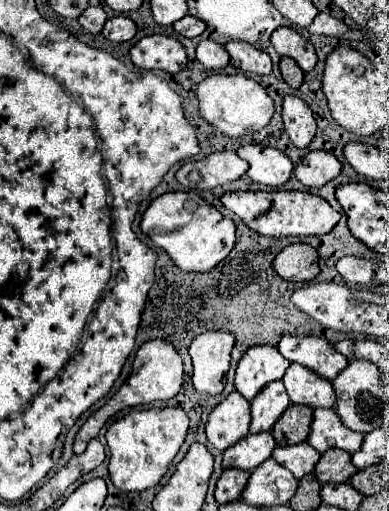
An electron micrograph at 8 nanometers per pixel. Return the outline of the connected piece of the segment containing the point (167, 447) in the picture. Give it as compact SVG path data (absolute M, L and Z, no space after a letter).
M180 406L132 410L124 418L112 422L106 430L110 446L108 472L112 484L122 492L142 492L158 484L166 474L168 464L178 454L188 432L188 416Z

